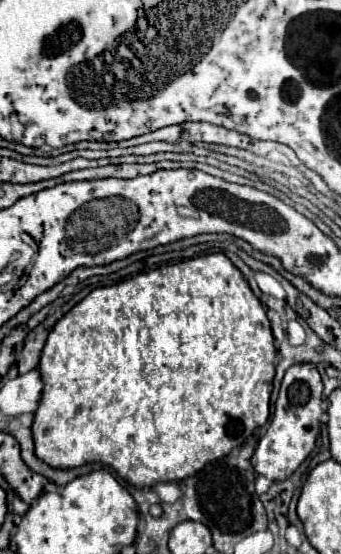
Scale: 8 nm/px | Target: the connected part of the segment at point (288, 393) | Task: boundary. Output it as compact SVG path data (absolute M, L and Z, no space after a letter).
M297 363L287 369L279 395L275 401L275 413L271 417L269 429L259 439L251 463L259 475L271 481L285 481L291 473L305 461L313 451L319 437L319 417L323 413L323 381L313 363Z

